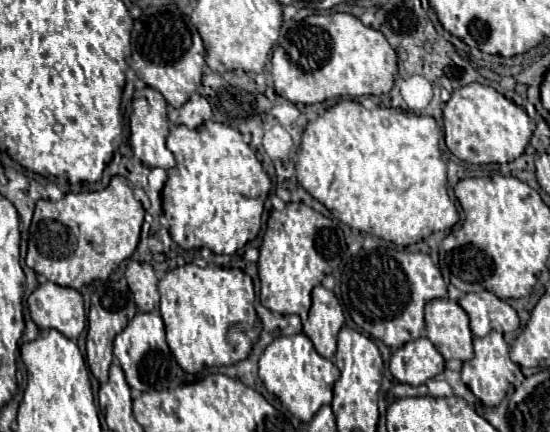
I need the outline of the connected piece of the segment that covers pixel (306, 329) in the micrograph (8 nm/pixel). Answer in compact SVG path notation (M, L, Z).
M316 286L312 292L312 304L308 318L303 322L303 333L312 340L316 352L324 358L332 358L336 352L336 338L344 324L344 312L334 292L324 286Z

